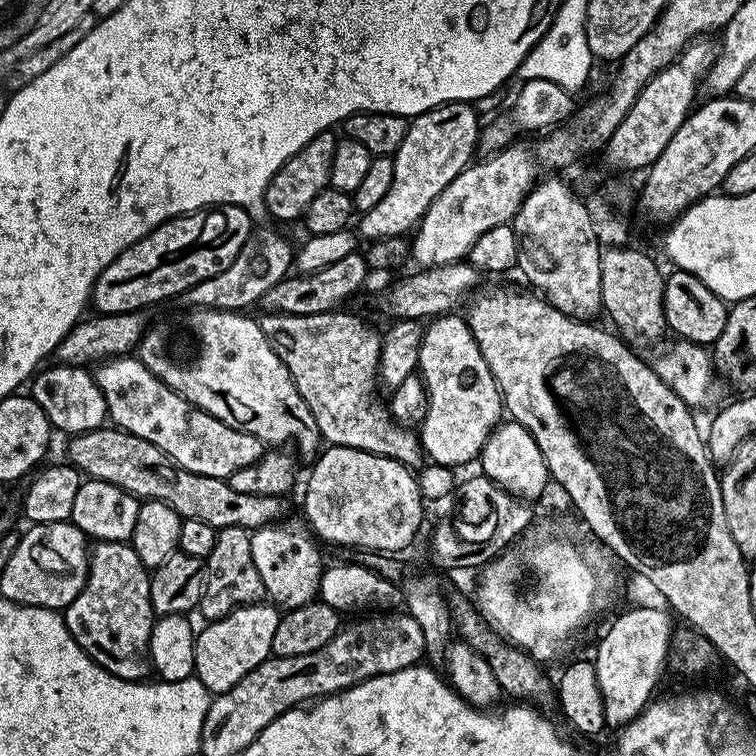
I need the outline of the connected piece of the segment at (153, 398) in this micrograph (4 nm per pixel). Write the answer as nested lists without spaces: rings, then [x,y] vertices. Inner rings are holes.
[[[135,355],[114,356],[97,363],[94,375],[106,398],[108,420],[123,432],[146,438],[158,450],[162,450],[178,466],[194,474],[206,474],[210,478],[227,480],[239,468],[257,463],[266,451],[264,441],[254,434],[226,426],[218,418],[195,408],[177,392],[170,390]]]

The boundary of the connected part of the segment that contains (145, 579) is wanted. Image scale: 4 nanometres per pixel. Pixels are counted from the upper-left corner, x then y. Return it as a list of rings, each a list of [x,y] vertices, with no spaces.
[[[101,540],[93,543],[88,557],[88,577],[74,602],[70,602],[62,612],[70,634],[110,674],[127,680],[144,680],[147,672],[153,671],[152,657],[148,655],[150,634],[154,623],[154,613],[150,602],[150,572],[144,567],[142,558],[132,549],[131,543],[122,540]]]

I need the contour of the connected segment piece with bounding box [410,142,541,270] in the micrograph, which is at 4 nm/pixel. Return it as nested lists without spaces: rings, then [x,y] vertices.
[[[520,142],[493,151],[488,158],[477,159],[464,168],[462,174],[458,174],[458,178],[454,178],[454,182],[450,182],[450,186],[446,186],[446,190],[442,190],[440,197],[426,210],[410,240],[410,260],[416,263],[417,269],[427,270],[437,268],[439,264],[463,261],[486,230],[511,224],[522,202],[538,183],[540,164],[535,154],[523,148]]]

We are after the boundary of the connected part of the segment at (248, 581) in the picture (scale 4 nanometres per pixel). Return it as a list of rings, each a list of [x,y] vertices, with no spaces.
[[[230,526],[217,531],[214,550],[206,557],[206,575],[204,578],[204,593],[200,599],[198,609],[199,615],[204,615],[205,621],[217,620],[233,610],[240,607],[241,604],[258,604],[265,599],[266,593],[262,586],[262,577],[258,574],[258,569],[254,567],[254,557],[250,550],[250,538],[252,532],[246,528]]]

